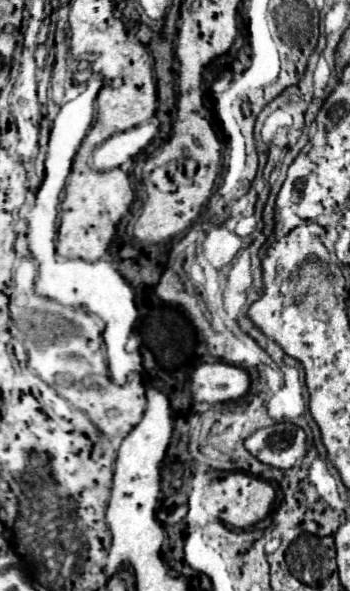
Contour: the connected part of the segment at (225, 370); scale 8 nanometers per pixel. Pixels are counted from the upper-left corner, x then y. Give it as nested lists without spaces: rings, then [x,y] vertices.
[[[201,364],[193,372],[191,392],[197,402],[227,402],[243,398],[251,378],[247,370],[231,364]]]

